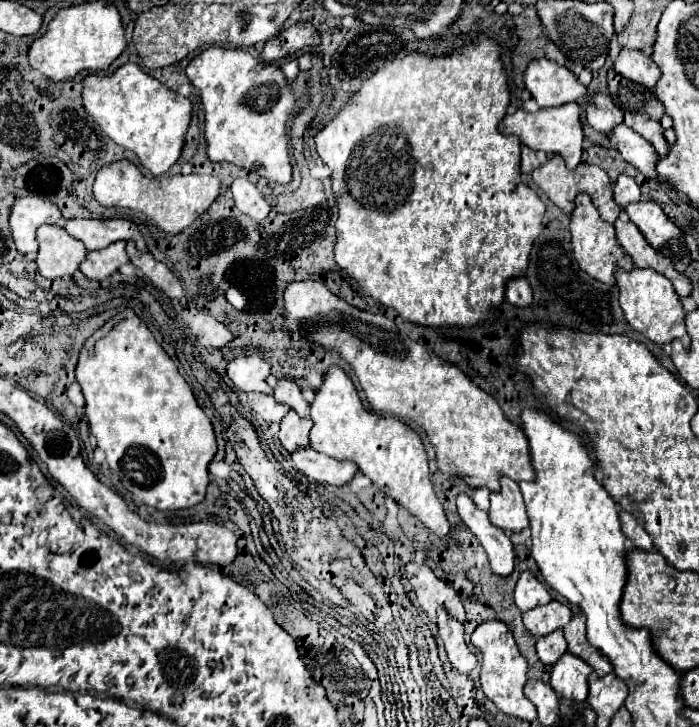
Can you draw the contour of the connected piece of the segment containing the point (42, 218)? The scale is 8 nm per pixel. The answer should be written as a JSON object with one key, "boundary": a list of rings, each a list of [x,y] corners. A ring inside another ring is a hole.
{"boundary":[[[18,198],[12,206],[10,228],[20,254],[36,254],[36,230],[42,224],[60,224],[62,212],[50,200],[40,198]]]}

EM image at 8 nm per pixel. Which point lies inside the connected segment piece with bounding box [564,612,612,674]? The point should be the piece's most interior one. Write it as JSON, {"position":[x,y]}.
{"position":[575,631]}

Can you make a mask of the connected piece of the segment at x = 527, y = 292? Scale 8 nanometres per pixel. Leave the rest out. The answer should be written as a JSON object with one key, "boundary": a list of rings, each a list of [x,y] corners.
{"boundary":[[[524,276],[512,278],[506,284],[506,300],[516,306],[526,306],[532,302],[532,288]]]}

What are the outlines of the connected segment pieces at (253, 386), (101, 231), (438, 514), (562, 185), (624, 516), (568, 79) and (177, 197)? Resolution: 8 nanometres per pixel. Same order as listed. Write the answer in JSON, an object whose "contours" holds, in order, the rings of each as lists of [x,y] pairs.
{"contours":[[[[238,356],[228,362],[226,372],[238,390],[272,394],[272,388],[266,384],[266,378],[270,376],[270,366],[258,356]]],[[[76,218],[76,220],[66,222],[66,230],[74,238],[82,240],[88,250],[102,250],[108,244],[118,242],[118,240],[134,240],[140,252],[148,252],[144,236],[138,230],[138,226],[130,220],[124,220],[124,218],[114,218],[114,220],[106,220],[106,218],[82,220],[82,218]]],[[[338,366],[328,368],[310,408],[310,416],[314,420],[310,430],[310,446],[316,452],[336,460],[356,462],[362,474],[366,474],[384,494],[392,496],[398,504],[408,508],[434,534],[446,536],[450,532],[444,506],[440,504],[430,480],[426,450],[420,436],[412,428],[408,428],[398,418],[380,416],[366,410],[352,380]]],[[[552,156],[544,166],[536,168],[536,170],[532,172],[532,180],[534,180],[534,182],[546,192],[546,196],[548,196],[556,206],[560,206],[560,210],[564,210],[566,214],[570,214],[570,212],[574,210],[574,198],[576,198],[580,192],[586,192],[586,194],[592,198],[592,202],[594,202],[594,206],[598,208],[602,220],[606,220],[606,222],[610,222],[610,224],[614,224],[616,218],[618,218],[618,214],[622,212],[622,208],[614,202],[608,174],[606,174],[602,168],[598,168],[598,166],[580,164],[580,166],[576,166],[576,170],[570,170],[570,168],[566,168],[566,164],[564,164],[564,160],[562,160],[560,156]]],[[[620,512],[620,520],[622,520],[622,530],[628,536],[628,540],[632,542],[634,548],[638,550],[650,550],[652,548],[652,538],[648,536],[648,532],[636,522],[636,518],[628,512]]],[[[546,58],[528,64],[524,72],[524,84],[540,108],[562,106],[588,96],[586,86],[578,82],[574,72]]],[[[128,160],[104,166],[102,170],[98,170],[94,180],[94,198],[102,206],[140,210],[166,234],[180,234],[184,228],[188,228],[200,214],[208,210],[208,206],[218,198],[218,194],[220,194],[220,180],[216,176],[176,174],[176,176],[148,178]]]]}

